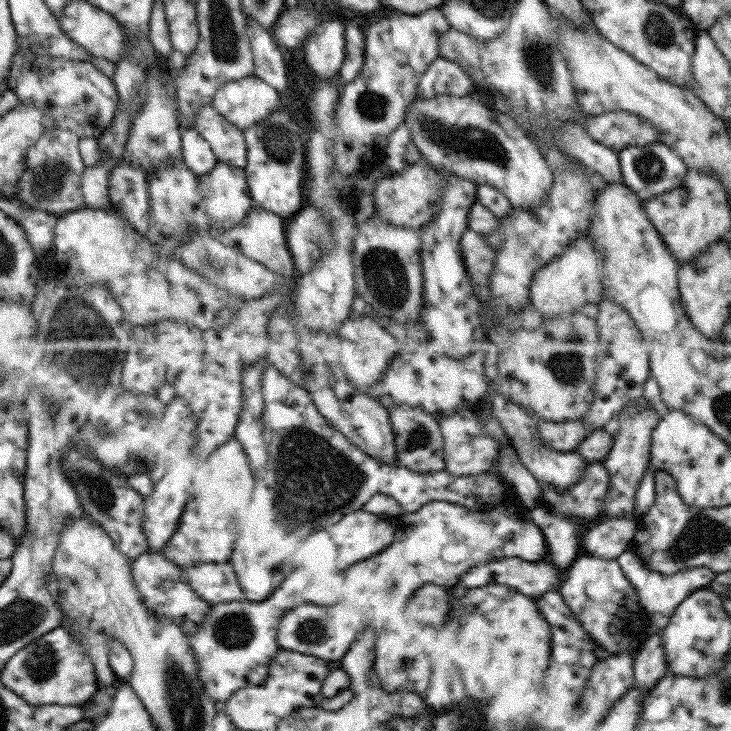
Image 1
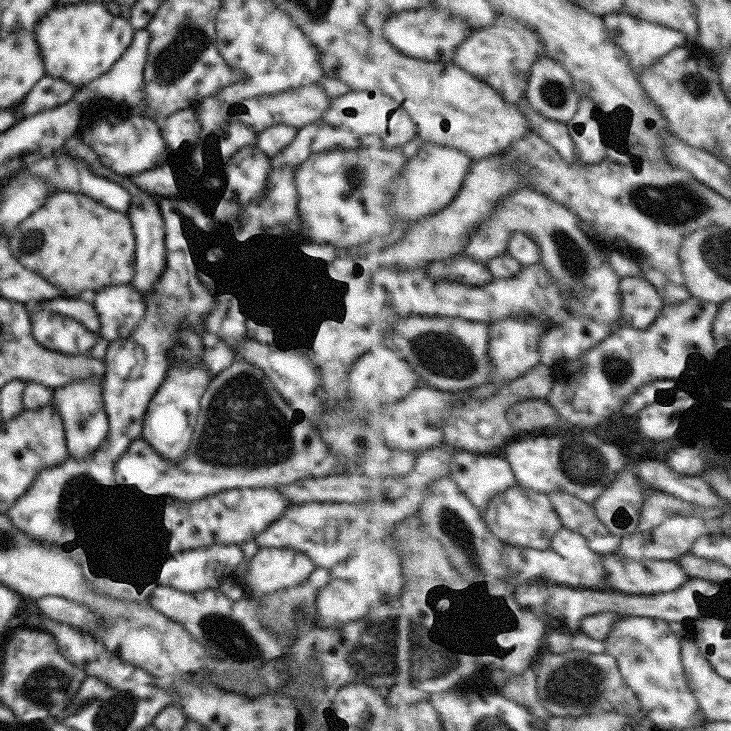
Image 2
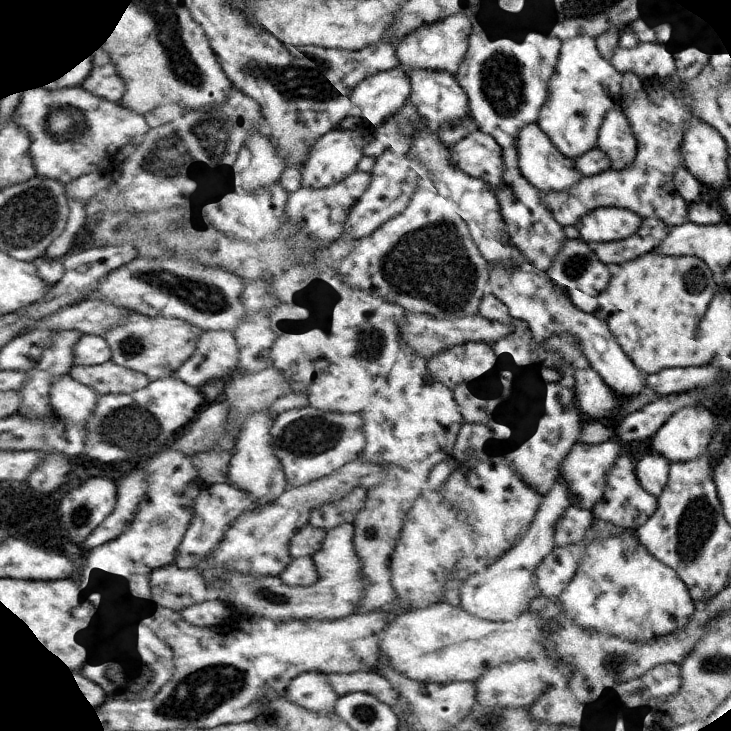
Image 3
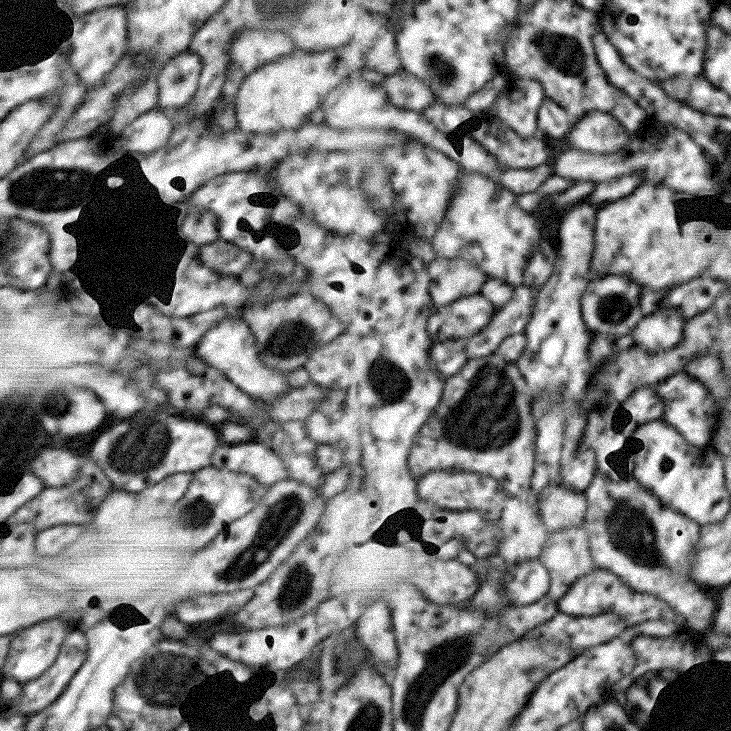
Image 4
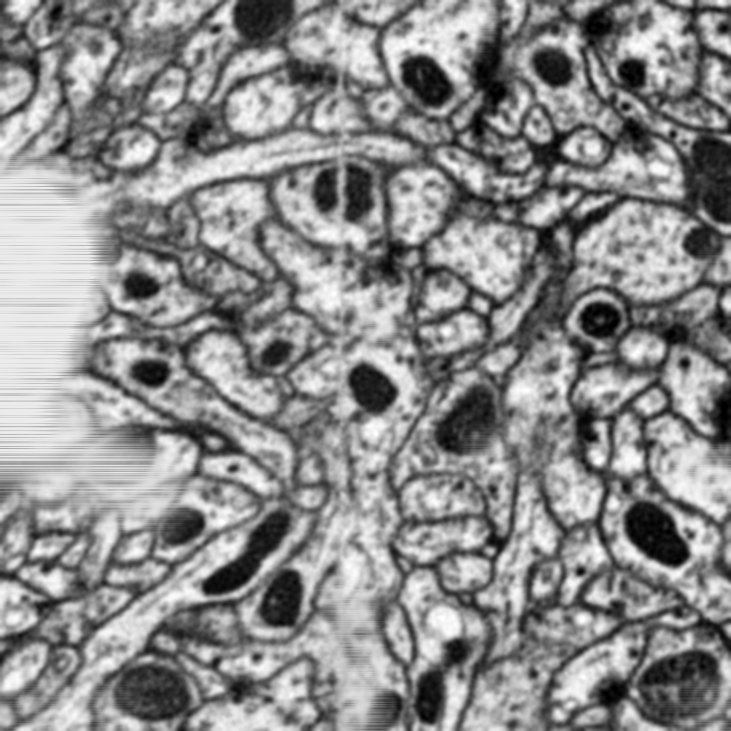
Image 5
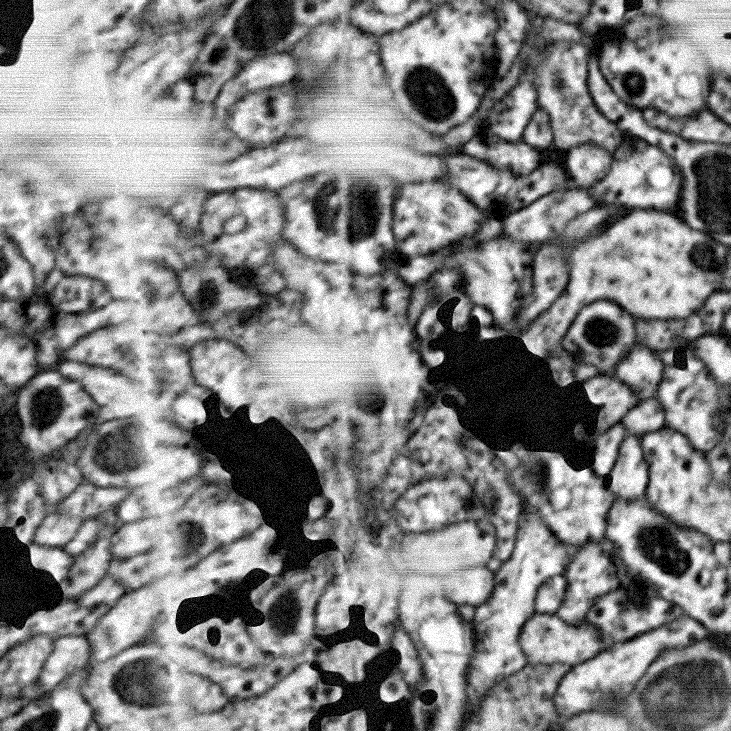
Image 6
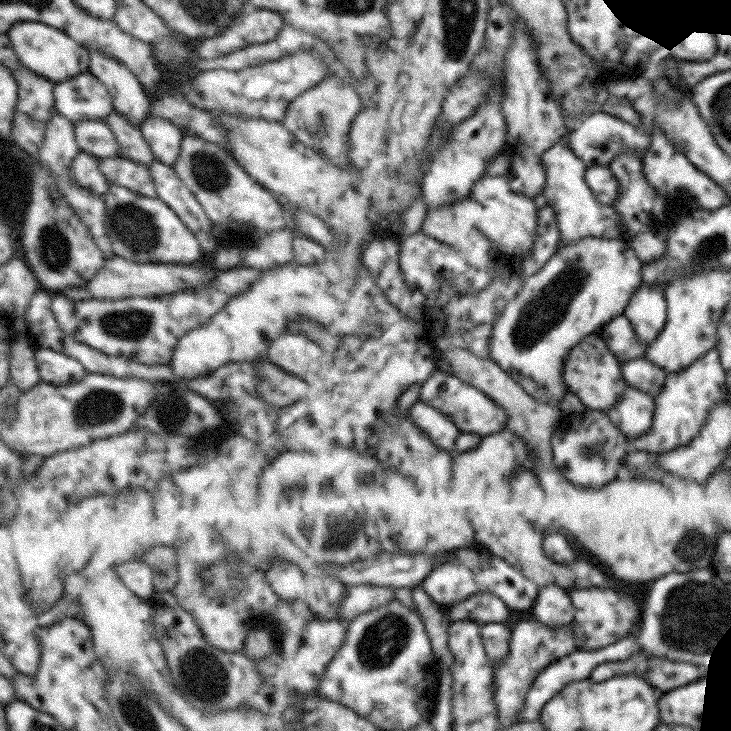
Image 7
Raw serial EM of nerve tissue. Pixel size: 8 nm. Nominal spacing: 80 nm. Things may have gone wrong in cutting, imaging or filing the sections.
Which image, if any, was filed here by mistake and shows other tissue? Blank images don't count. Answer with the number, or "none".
none

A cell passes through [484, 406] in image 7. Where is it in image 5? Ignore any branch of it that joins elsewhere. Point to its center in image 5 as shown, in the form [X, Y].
[460, 331]

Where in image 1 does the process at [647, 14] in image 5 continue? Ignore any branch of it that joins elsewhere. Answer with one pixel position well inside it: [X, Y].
[695, 642]

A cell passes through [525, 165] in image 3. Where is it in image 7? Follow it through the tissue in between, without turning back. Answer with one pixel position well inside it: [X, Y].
[647, 310]

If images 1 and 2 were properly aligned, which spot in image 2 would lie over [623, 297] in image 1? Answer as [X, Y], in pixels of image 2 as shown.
[425, 118]

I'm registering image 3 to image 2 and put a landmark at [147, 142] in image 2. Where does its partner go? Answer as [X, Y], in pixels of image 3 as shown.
[673, 447]

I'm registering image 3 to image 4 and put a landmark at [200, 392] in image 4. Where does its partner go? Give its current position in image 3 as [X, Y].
[207, 442]

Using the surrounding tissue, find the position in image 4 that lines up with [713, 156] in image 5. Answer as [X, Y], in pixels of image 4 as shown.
[727, 145]

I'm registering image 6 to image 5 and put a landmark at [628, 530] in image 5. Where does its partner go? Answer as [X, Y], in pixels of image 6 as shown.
[629, 541]

